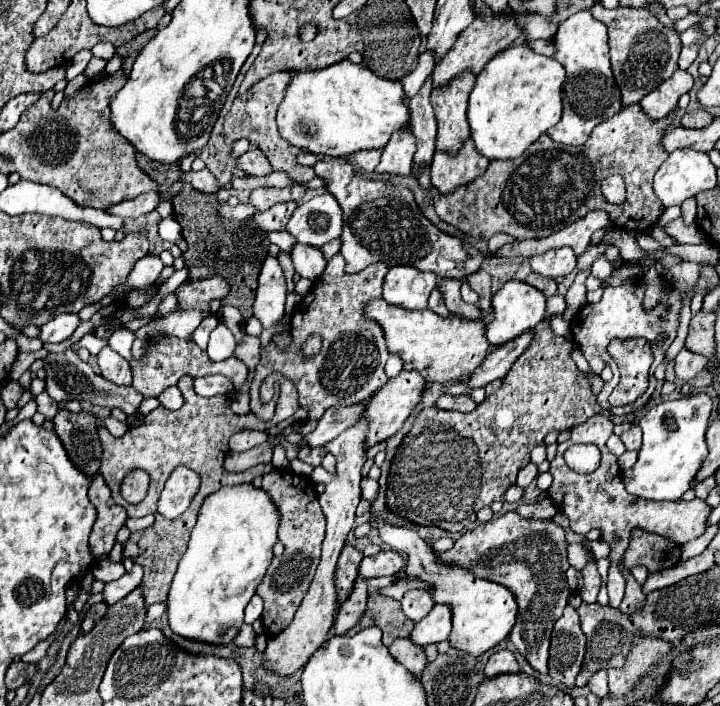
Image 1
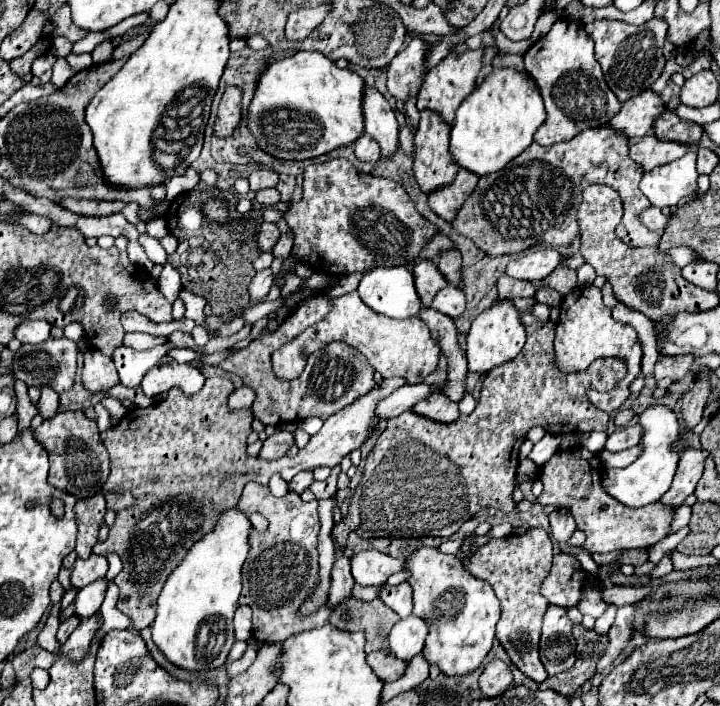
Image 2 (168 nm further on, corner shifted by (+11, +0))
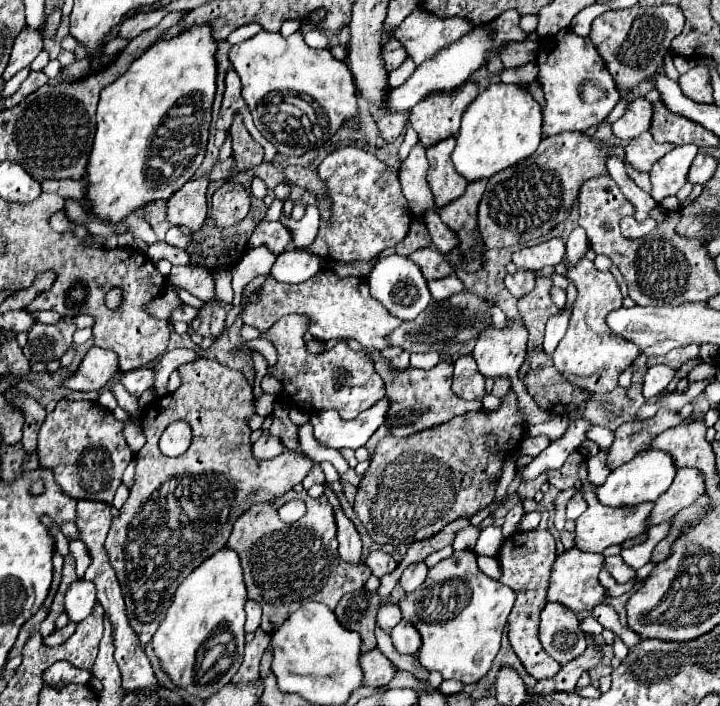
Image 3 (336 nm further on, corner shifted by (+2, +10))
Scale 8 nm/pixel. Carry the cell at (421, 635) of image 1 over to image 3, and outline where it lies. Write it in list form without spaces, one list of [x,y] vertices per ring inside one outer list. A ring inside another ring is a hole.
[[[405,620],[391,630],[391,638],[399,654],[415,654],[417,648],[421,648],[421,636],[417,636],[417,630],[411,624],[405,624]]]

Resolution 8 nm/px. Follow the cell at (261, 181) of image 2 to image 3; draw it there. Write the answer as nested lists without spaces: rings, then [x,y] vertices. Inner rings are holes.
[[[289,166],[285,170],[285,176],[291,184],[297,184],[301,188],[305,188],[307,192],[311,192],[317,198],[317,208],[321,214],[321,220],[329,220],[331,216],[331,202],[329,202],[329,190],[325,188],[325,182],[319,178],[317,172],[307,170],[303,166]]]

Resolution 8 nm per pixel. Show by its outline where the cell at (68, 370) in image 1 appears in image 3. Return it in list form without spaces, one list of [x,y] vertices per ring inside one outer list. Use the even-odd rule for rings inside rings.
[[[73,318],[61,320],[59,324],[53,326],[33,324],[33,328],[27,332],[29,342],[23,348],[23,352],[31,364],[51,362],[55,358],[61,358],[65,350],[73,344],[73,332],[75,332]]]

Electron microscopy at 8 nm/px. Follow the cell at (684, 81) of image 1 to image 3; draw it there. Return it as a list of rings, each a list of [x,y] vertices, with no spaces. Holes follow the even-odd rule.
[[[637,98],[625,110],[625,114],[611,124],[611,132],[619,140],[631,140],[649,130],[649,120],[653,116],[653,108],[645,98]]]

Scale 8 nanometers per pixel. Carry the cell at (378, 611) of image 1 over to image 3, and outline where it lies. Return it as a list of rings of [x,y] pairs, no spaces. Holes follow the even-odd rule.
[[[363,588],[357,592],[345,594],[345,598],[335,608],[337,620],[347,630],[353,630],[361,636],[361,640],[363,640],[361,654],[369,652],[377,646],[377,638],[375,638],[373,630],[375,630],[379,602],[381,602],[381,598],[377,596],[377,592],[369,592]]]

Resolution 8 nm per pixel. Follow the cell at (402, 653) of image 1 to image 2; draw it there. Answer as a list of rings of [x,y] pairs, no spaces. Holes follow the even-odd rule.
[[[382,650],[368,654],[368,664],[372,666],[372,670],[376,672],[376,676],[384,682],[394,682],[398,680],[404,670],[406,670],[406,662],[396,658],[394,654],[384,654]]]

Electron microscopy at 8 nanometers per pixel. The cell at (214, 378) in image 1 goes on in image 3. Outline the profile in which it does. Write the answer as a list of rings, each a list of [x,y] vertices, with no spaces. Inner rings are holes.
[[[139,368],[139,370],[127,372],[127,374],[117,374],[117,378],[135,396],[141,396],[143,390],[153,386],[153,372],[151,372],[151,368]]]

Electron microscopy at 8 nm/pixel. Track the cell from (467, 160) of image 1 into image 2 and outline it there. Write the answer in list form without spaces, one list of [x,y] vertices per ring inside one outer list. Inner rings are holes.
[[[460,168],[456,178],[444,186],[444,190],[432,190],[428,194],[428,206],[444,220],[452,220],[456,216],[456,210],[464,204],[468,194],[474,190],[478,182],[478,176],[472,174],[470,170]]]

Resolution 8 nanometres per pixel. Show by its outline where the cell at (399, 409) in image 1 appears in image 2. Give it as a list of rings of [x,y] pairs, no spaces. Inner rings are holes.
[[[222,376],[208,378],[204,388],[194,396],[184,396],[184,394],[180,394],[180,390],[172,388],[168,392],[168,398],[154,404],[154,406],[130,408],[128,414],[118,422],[118,426],[100,434],[100,440],[110,454],[108,482],[116,482],[118,486],[122,486],[120,482],[128,482],[126,484],[128,490],[138,498],[138,504],[128,508],[130,514],[116,514],[116,524],[112,526],[108,540],[98,542],[94,546],[96,554],[106,556],[110,552],[116,552],[124,562],[122,572],[114,578],[114,584],[120,588],[120,600],[116,604],[118,610],[132,618],[132,624],[136,630],[150,626],[156,616],[156,598],[162,590],[164,578],[168,578],[168,574],[176,568],[176,562],[180,562],[180,558],[184,558],[184,554],[188,552],[188,546],[192,546],[192,542],[196,542],[196,538],[200,538],[200,534],[206,534],[208,530],[212,530],[212,522],[216,522],[216,512],[238,504],[246,482],[256,480],[258,484],[268,484],[272,474],[280,474],[286,482],[290,482],[292,476],[298,474],[300,470],[314,470],[318,466],[334,468],[336,464],[340,464],[340,460],[344,456],[348,456],[352,450],[360,448],[372,436],[372,432],[376,430],[378,402],[384,400],[388,394],[392,394],[402,384],[406,384],[404,378],[382,380],[382,384],[374,386],[368,394],[364,394],[364,398],[358,398],[356,402],[352,402],[352,406],[346,406],[344,410],[340,410],[332,418],[328,418],[324,422],[324,426],[320,428],[320,432],[314,434],[310,438],[308,446],[304,450],[300,450],[296,456],[288,457],[285,455],[273,461],[250,457],[246,454],[246,438],[252,432],[254,416],[250,410],[230,412],[226,408],[226,398],[234,390],[234,386],[228,378],[222,378]],[[170,496],[178,496],[178,500],[180,500],[178,510],[158,510],[158,500],[164,500]],[[180,504],[188,504],[188,510],[180,510],[182,508]],[[150,510],[158,512],[158,514],[148,514]]]

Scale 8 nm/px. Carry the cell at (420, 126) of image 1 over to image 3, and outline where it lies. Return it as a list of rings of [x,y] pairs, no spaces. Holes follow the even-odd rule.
[[[397,48],[397,50],[391,50],[391,52],[383,50],[383,52],[381,52],[381,58],[383,58],[387,70],[395,70],[395,68],[407,58],[407,52],[405,52],[403,48]]]

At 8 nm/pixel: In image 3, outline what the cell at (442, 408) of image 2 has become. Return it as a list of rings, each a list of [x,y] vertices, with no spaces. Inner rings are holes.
[[[375,360],[375,372],[385,382],[385,398],[389,398],[389,410],[385,416],[385,426],[393,436],[413,436],[417,432],[423,432],[427,428],[439,426],[449,422],[455,416],[467,414],[471,410],[479,410],[481,402],[465,402],[451,390],[451,374],[453,374],[453,362],[443,360],[431,370],[417,370],[407,368],[403,372],[393,372],[391,364],[387,360]]]

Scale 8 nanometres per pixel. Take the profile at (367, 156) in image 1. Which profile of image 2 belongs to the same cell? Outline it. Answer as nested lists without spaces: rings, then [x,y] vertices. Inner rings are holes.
[[[364,134],[364,138],[358,138],[352,148],[354,148],[354,154],[360,162],[374,164],[380,160],[380,146],[376,140],[368,138],[368,134]]]

